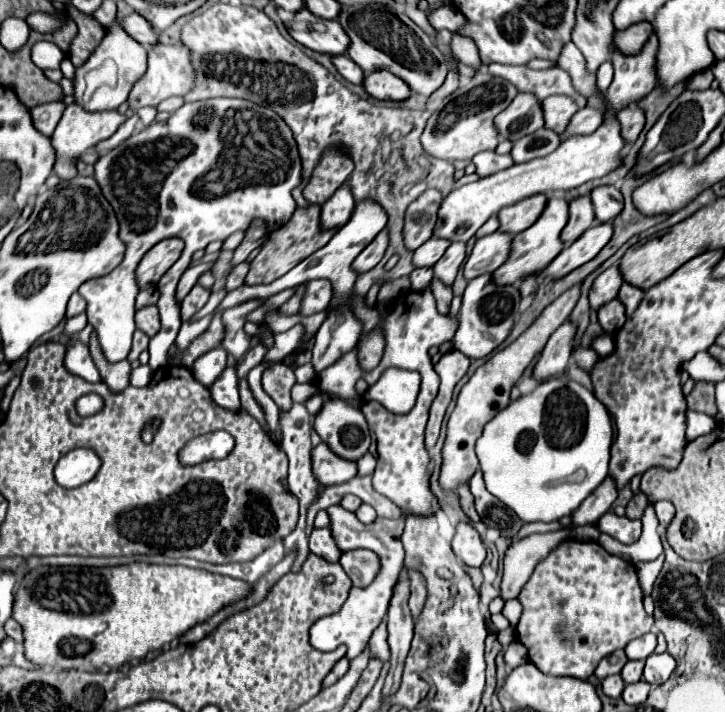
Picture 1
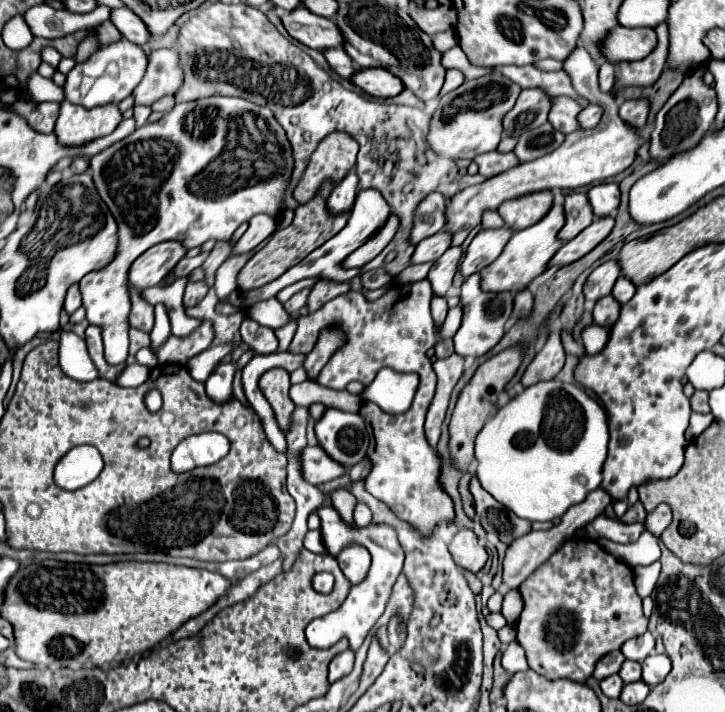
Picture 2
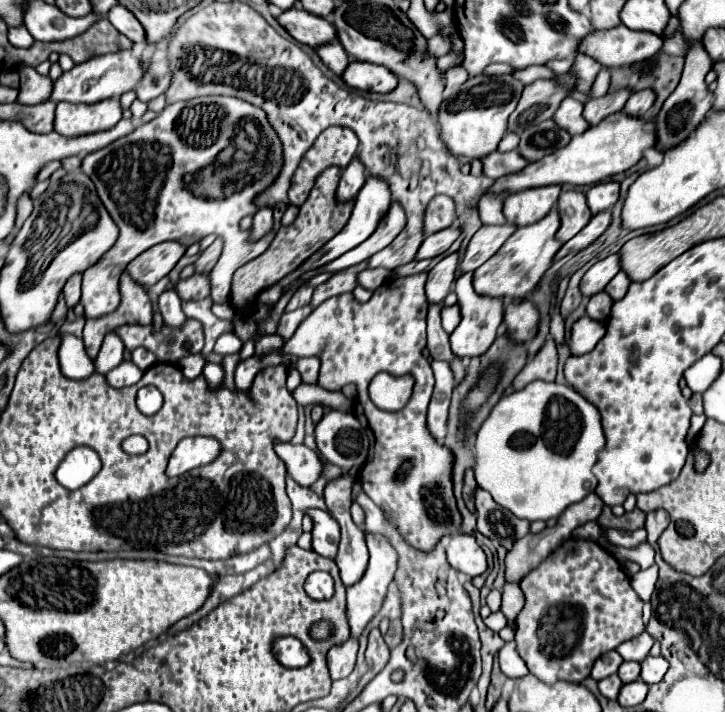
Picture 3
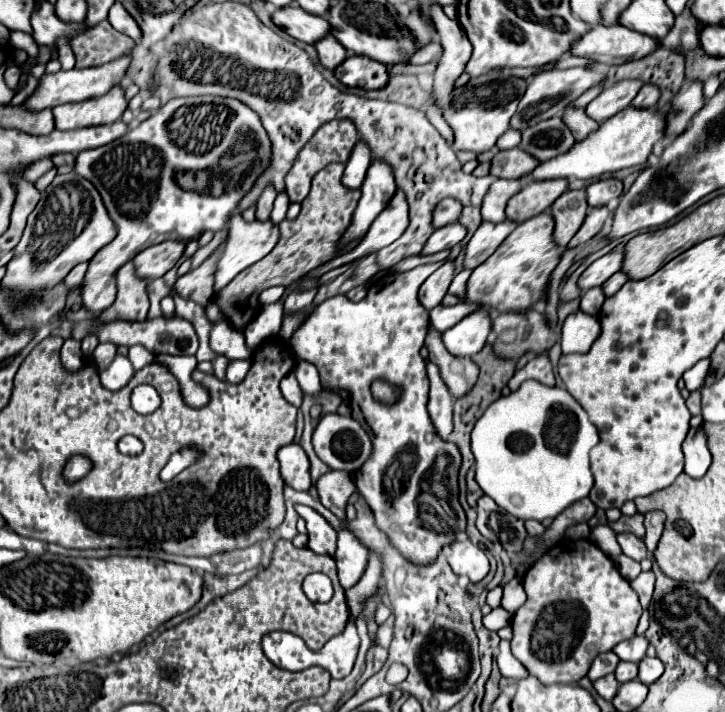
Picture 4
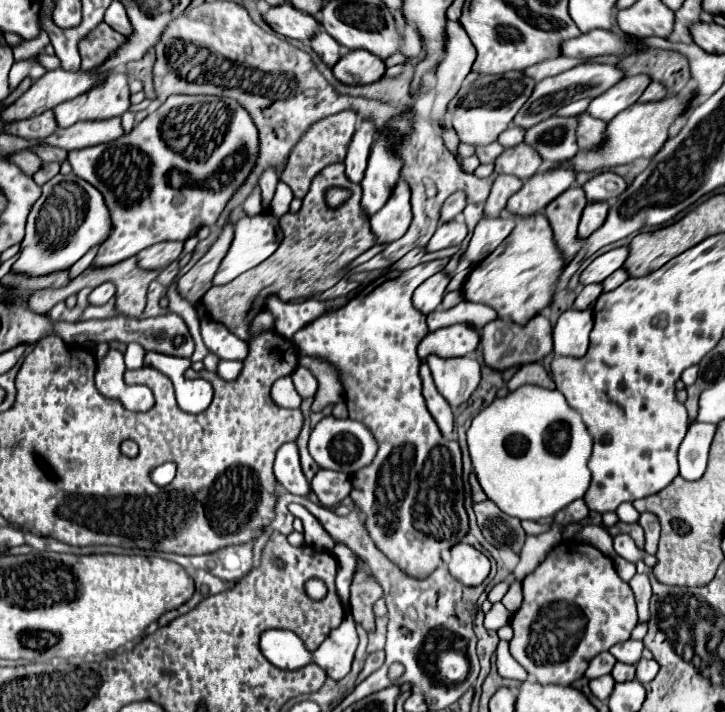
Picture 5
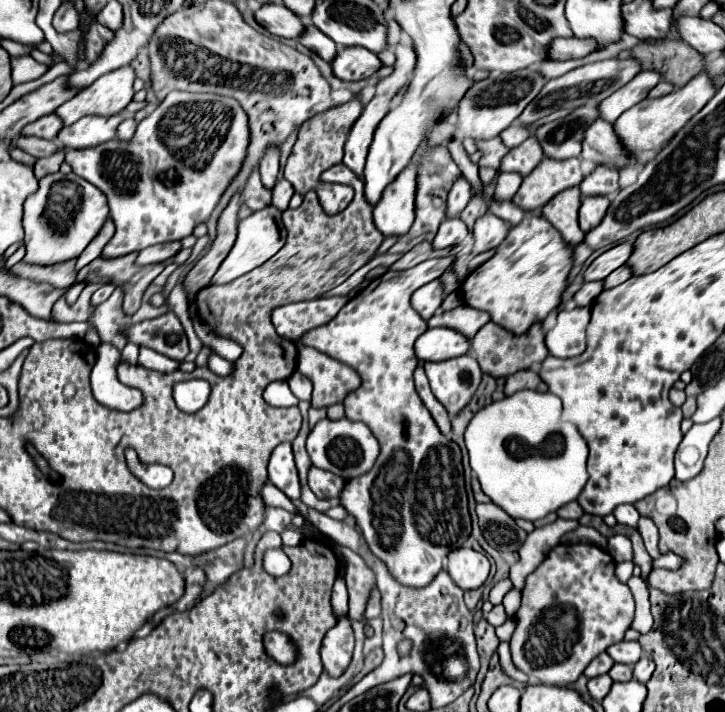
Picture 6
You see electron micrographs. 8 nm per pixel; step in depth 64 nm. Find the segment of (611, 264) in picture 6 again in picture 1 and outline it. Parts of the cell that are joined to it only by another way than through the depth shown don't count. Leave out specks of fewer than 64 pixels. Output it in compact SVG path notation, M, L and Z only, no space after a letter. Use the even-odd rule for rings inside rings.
M616 266L606 268L604 272L600 272L594 278L594 284L588 292L588 300L590 300L590 316L596 316L596 308L600 308L600 304L616 298L616 292L622 284L622 274Z

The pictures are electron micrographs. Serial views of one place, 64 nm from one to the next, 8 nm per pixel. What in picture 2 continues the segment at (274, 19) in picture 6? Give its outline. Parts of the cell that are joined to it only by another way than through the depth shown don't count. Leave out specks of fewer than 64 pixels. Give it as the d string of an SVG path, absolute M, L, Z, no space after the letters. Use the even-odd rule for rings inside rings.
M300 6L288 14L282 16L282 24L288 30L288 34L298 40L300 44L314 48L314 50L328 50L342 46L342 36L336 24L328 18L320 18L312 14L308 8Z

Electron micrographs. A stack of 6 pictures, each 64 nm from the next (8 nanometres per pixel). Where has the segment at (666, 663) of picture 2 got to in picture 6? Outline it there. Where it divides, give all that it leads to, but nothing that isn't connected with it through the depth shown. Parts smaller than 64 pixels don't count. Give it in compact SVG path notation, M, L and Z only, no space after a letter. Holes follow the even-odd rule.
M642 656L642 658L636 662L634 670L632 670L634 680L638 680L638 682L642 682L642 684L646 684L646 682L650 680L652 672L654 672L654 664L652 664L652 660L650 660L648 656Z

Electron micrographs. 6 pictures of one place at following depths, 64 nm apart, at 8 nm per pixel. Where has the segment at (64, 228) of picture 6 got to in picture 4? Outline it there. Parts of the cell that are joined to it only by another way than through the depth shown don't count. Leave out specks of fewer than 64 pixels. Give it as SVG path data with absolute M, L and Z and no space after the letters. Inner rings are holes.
M76 172L58 174L52 184L42 192L40 202L28 216L28 224L20 244L14 248L14 258L8 262L4 288L20 290L46 290L64 280L64 276L80 262L92 256L116 236L114 222L110 220L98 190Z

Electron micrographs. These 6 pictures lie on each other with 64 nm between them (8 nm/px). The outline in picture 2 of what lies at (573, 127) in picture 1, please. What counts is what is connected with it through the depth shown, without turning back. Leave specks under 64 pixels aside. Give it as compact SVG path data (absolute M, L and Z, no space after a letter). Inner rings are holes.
M588 104L580 114L578 114L578 120L580 120L580 126L584 128L584 130L588 130L588 128L594 128L598 122L600 122L600 118L602 118L602 106L598 106L598 104Z

